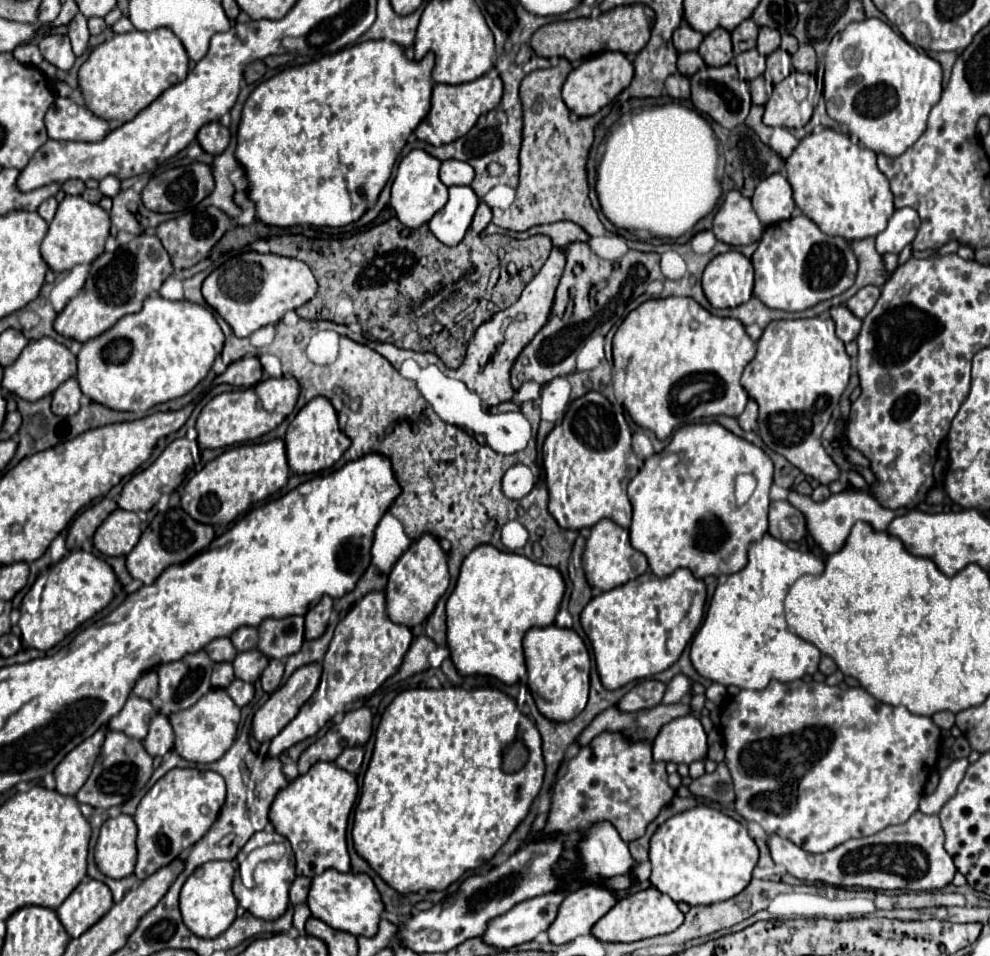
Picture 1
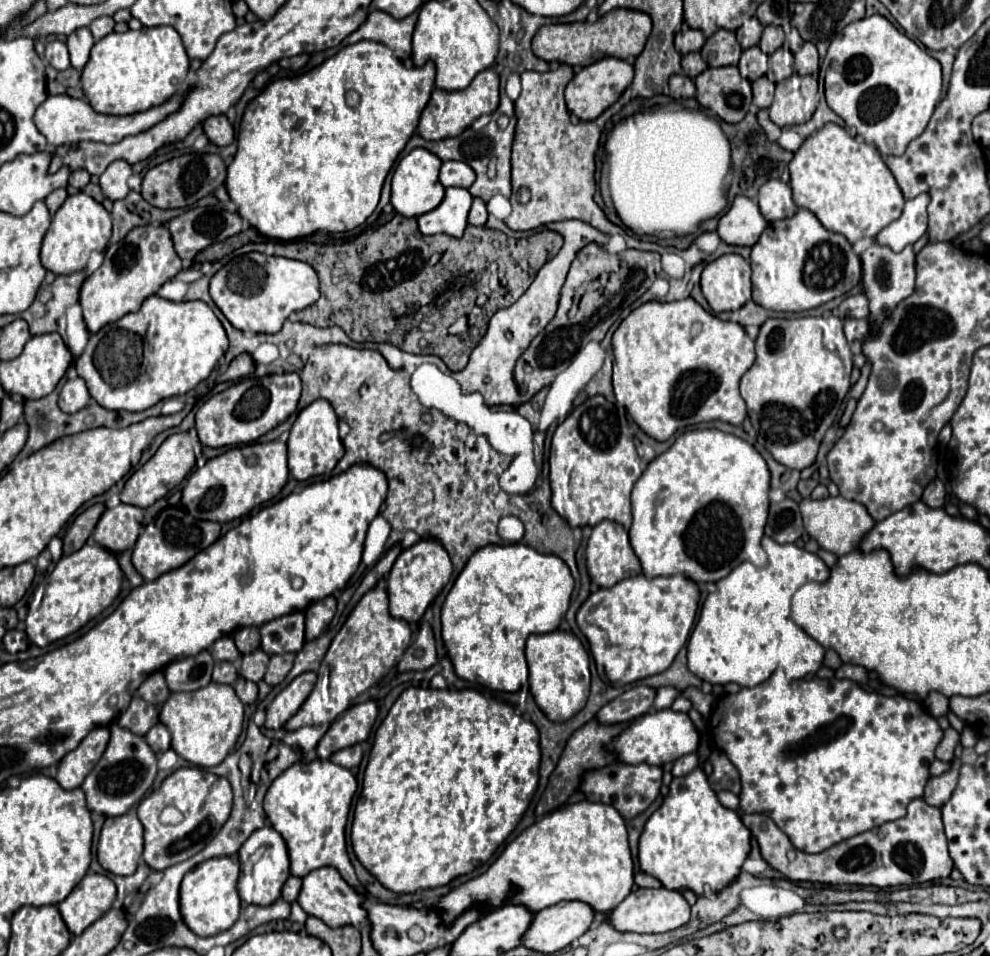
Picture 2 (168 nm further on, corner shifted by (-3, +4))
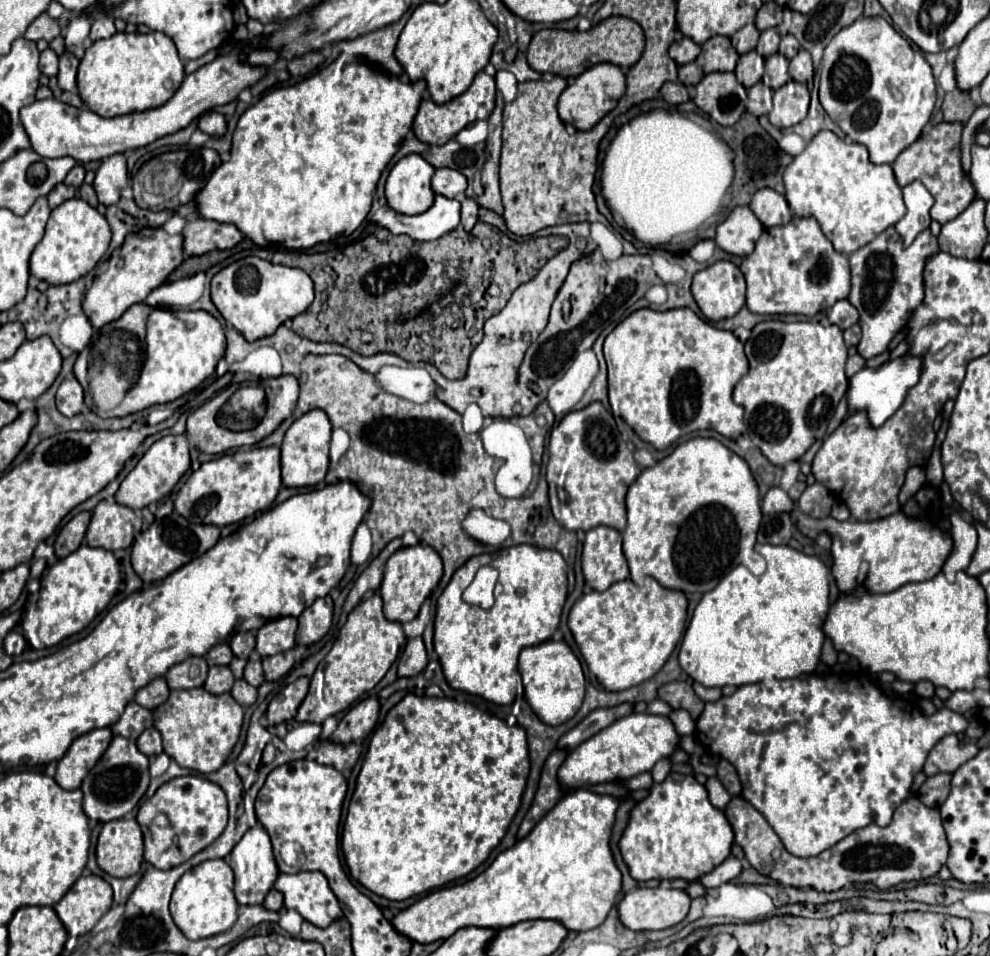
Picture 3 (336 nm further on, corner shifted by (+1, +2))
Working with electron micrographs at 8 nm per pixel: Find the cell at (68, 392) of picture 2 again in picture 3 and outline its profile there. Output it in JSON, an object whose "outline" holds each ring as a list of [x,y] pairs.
{"outline":[[[64,379],[56,393],[56,407],[62,415],[74,417],[84,407],[84,391],[76,379]]]}

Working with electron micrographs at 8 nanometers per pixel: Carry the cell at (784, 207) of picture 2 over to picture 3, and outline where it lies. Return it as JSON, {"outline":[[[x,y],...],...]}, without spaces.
{"outline":[[[760,189],[754,193],[750,209],[760,219],[764,227],[784,225],[792,219],[792,211],[788,207],[788,201],[784,195],[776,193],[774,189]]]}

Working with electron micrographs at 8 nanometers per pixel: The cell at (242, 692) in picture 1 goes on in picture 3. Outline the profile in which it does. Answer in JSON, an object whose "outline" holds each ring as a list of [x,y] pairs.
{"outline":[[[244,679],[234,681],[234,687],[232,687],[230,693],[242,707],[248,707],[248,705],[252,705],[256,701],[256,687],[248,685]]]}

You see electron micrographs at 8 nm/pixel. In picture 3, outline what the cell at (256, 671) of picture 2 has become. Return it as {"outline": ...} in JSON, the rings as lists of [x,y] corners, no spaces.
{"outline":[[[260,659],[258,661],[248,661],[248,665],[244,669],[244,679],[254,687],[258,687],[264,681],[264,671],[262,671],[262,661]]]}

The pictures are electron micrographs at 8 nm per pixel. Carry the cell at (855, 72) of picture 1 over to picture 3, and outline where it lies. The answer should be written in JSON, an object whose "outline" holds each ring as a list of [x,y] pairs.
{"outline":[[[862,17],[836,33],[824,49],[820,103],[852,141],[868,147],[872,163],[892,163],[902,149],[920,137],[922,127],[928,123],[936,103],[936,81],[922,51],[910,45],[890,23],[882,17]]]}

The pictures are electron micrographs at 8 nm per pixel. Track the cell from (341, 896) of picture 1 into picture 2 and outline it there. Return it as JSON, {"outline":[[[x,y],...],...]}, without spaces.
{"outline":[[[322,867],[322,869],[314,869],[310,871],[306,877],[302,877],[302,889],[298,893],[300,907],[312,915],[322,919],[328,927],[342,927],[342,925],[354,925],[354,927],[362,927],[366,925],[366,911],[362,911],[362,901],[364,895],[358,895],[358,891],[354,891],[340,875],[334,867]]]}

